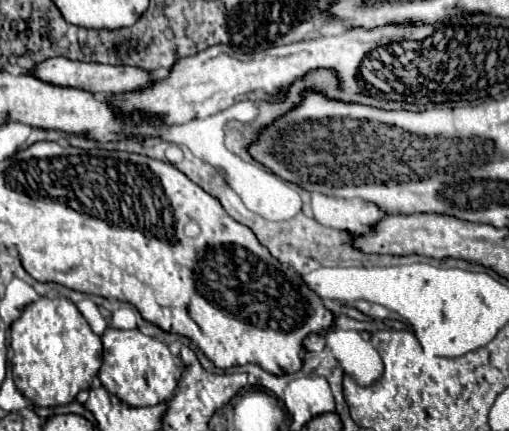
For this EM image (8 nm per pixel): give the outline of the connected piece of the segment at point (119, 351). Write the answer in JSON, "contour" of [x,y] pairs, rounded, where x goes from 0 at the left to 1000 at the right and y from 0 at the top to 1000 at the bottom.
{"contour":[[[210,759],[198,777],[202,787],[202,847],[194,861],[194,879],[210,912],[230,916],[257,944],[293,944],[320,935],[340,921],[348,903],[348,884],[356,875],[356,833],[336,824],[324,796],[281,777],[273,763],[238,768]]]}

